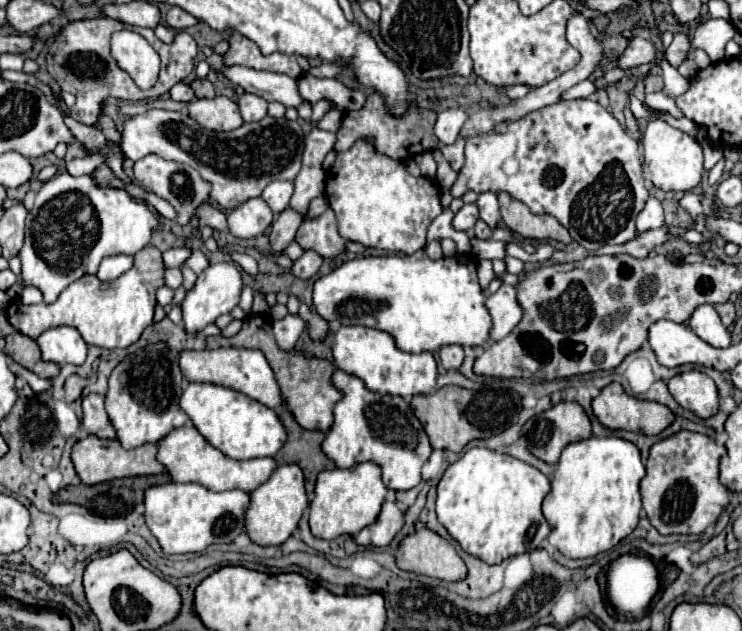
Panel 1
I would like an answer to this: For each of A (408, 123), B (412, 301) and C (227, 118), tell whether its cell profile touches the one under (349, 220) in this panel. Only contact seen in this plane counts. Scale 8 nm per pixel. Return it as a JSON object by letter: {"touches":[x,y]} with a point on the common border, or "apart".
{"A":{"touches":[375,149]},"B":{"touches":[406,254]},"C":"apart"}

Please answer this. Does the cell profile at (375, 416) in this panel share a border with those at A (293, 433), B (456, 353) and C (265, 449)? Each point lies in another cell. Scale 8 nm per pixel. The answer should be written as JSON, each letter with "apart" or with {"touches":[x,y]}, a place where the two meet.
{"A":{"touches":[324,452]},"B":"apart","C":"apart"}

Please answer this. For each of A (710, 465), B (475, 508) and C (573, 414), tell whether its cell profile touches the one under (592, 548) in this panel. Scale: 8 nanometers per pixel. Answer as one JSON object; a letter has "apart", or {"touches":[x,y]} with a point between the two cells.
{"A":{"touches":[638,488]},"B":{"touches":[544,498]},"C":{"touches":[571,443]}}

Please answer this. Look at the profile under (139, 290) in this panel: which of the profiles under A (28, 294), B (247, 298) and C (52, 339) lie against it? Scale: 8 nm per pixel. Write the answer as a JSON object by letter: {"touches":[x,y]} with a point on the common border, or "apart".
{"A":{"touches":[29,304]},"B":"apart","C":{"touches":[66,325]}}

